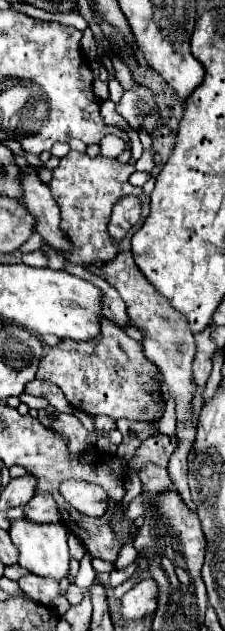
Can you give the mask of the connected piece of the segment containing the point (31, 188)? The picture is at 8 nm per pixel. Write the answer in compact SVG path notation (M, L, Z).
M26 165L26 169L22 169L22 193L24 193L22 199L24 199L24 205L28 207L30 213L34 213L38 217L36 229L42 235L44 241L48 245L56 247L56 249L70 251L72 243L60 231L60 209L50 195L50 187L40 181L38 171L40 169L34 167L34 165Z

